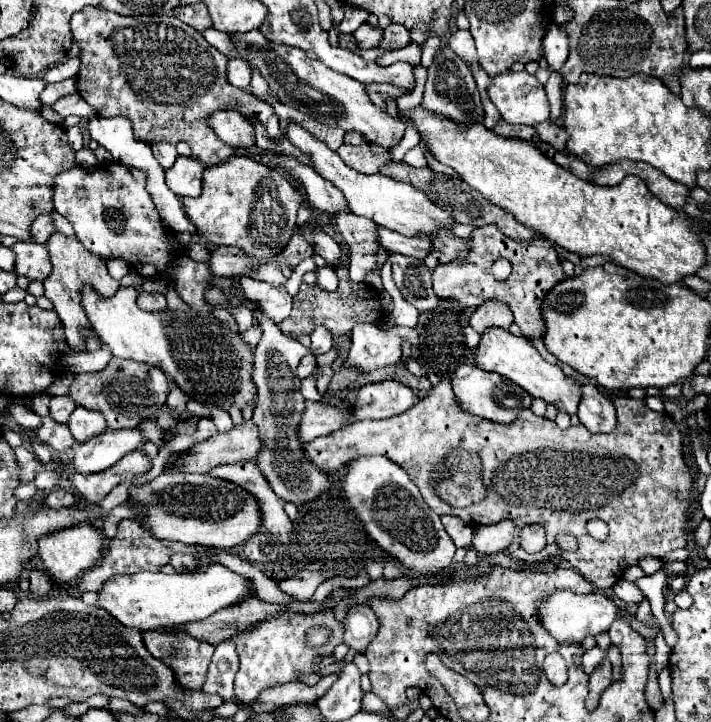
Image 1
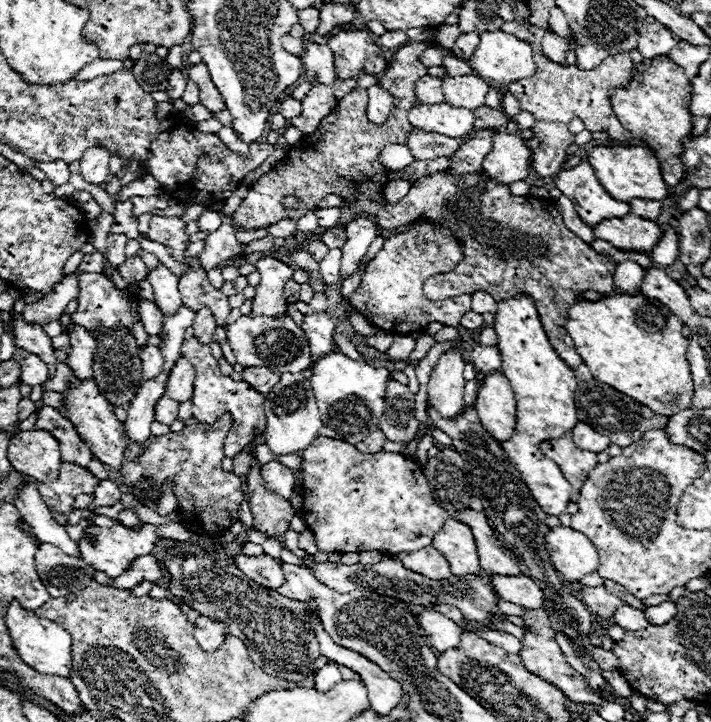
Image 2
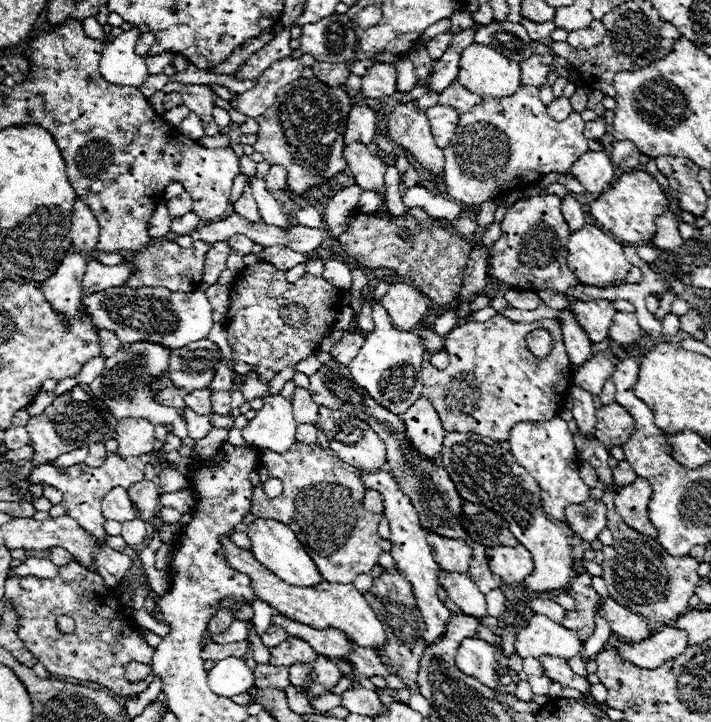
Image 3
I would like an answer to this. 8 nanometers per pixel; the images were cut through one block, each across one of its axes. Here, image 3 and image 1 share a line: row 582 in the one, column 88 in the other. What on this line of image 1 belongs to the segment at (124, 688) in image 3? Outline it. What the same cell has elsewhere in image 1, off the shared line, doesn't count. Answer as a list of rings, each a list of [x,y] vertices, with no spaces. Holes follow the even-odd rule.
[[[86,6],[72,16],[72,40],[80,48],[80,72],[76,76],[76,88],[82,98],[96,110],[98,116],[126,116],[134,124],[134,138],[144,140],[146,144],[178,144],[188,142],[192,148],[192,158],[196,158],[204,166],[216,166],[234,156],[236,148],[222,142],[214,130],[206,124],[206,118],[214,110],[236,110],[240,114],[254,114],[268,130],[270,138],[280,136],[278,116],[274,108],[248,94],[246,90],[234,88],[226,80],[226,62],[228,58],[212,48],[204,36],[176,16],[122,16],[116,12],[108,12],[100,6]]]

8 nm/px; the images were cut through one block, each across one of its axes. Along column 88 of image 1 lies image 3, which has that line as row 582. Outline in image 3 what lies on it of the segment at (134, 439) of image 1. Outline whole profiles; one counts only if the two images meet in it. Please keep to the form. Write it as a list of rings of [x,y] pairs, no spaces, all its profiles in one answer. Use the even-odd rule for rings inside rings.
[[[438,572],[440,586],[448,592],[450,600],[460,606],[462,612],[470,616],[486,616],[486,600],[484,594],[478,590],[478,586],[470,580],[468,574],[460,572]]]

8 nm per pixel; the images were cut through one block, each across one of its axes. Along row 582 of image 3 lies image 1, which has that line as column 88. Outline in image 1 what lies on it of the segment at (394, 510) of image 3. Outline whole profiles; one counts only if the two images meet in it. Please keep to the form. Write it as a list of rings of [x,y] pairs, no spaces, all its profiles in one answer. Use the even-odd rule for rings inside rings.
[[[78,406],[68,420],[68,428],[78,442],[86,442],[96,434],[102,434],[106,430],[106,422],[100,412],[92,412]]]

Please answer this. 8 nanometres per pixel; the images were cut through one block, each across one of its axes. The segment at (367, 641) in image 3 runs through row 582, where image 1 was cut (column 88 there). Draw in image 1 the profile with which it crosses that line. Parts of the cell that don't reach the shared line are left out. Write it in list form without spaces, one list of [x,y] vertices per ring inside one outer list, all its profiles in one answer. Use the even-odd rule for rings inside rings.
[[[56,232],[48,242],[48,252],[50,252],[50,260],[52,260],[52,274],[44,280],[44,296],[48,300],[52,300],[54,304],[54,310],[56,314],[60,316],[62,324],[64,324],[64,330],[66,330],[66,342],[78,350],[78,352],[86,352],[84,350],[84,342],[86,342],[86,336],[82,334],[82,330],[92,330],[86,314],[84,314],[84,308],[82,308],[82,288],[84,286],[90,286],[92,290],[96,290],[96,294],[100,294],[102,298],[112,298],[112,294],[116,294],[116,290],[120,288],[120,282],[114,280],[106,266],[104,266],[104,260],[88,250],[84,250],[84,246],[74,238],[66,238],[64,234]]]

